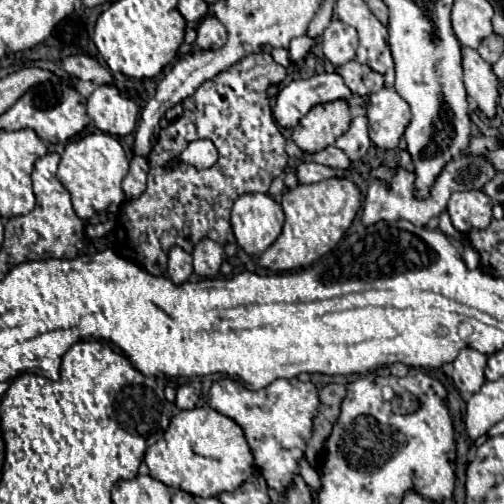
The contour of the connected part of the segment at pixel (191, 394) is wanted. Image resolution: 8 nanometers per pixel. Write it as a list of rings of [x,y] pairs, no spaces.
[[[180,386],[178,388],[178,394],[176,394],[176,406],[178,408],[182,408],[182,410],[194,408],[198,400],[200,400],[200,396],[198,396],[196,388],[192,388],[192,386]]]

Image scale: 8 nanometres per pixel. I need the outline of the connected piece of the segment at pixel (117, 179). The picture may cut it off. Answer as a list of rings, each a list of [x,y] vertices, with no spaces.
[[[104,132],[98,134],[88,134],[80,140],[74,140],[66,146],[62,160],[58,164],[58,180],[64,184],[64,188],[72,196],[72,204],[76,214],[82,220],[92,218],[98,212],[116,212],[120,210],[124,202],[124,194],[120,188],[122,178],[128,174],[128,156],[120,142]]]

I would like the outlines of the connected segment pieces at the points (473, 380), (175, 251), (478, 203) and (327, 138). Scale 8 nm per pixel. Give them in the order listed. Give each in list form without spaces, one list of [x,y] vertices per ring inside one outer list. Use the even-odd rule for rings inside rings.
[[[464,348],[454,360],[452,380],[464,400],[468,400],[470,394],[476,394],[486,382],[486,376],[484,376],[486,360],[488,356],[474,348]]]
[[[172,248],[170,256],[168,256],[168,276],[174,284],[182,284],[186,280],[190,280],[190,276],[194,274],[192,270],[192,256],[188,252],[184,252],[182,248]]]
[[[478,190],[456,192],[450,196],[448,214],[454,228],[462,234],[472,228],[484,230],[492,220],[492,200]]]
[[[326,102],[314,106],[294,128],[292,140],[302,152],[314,154],[334,144],[350,128],[350,106],[348,102]]]

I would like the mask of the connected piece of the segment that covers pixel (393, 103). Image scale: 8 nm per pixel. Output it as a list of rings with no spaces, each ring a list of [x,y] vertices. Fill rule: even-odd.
[[[382,88],[368,96],[366,104],[368,134],[377,148],[390,150],[398,148],[398,140],[410,122],[408,102],[390,88]]]

